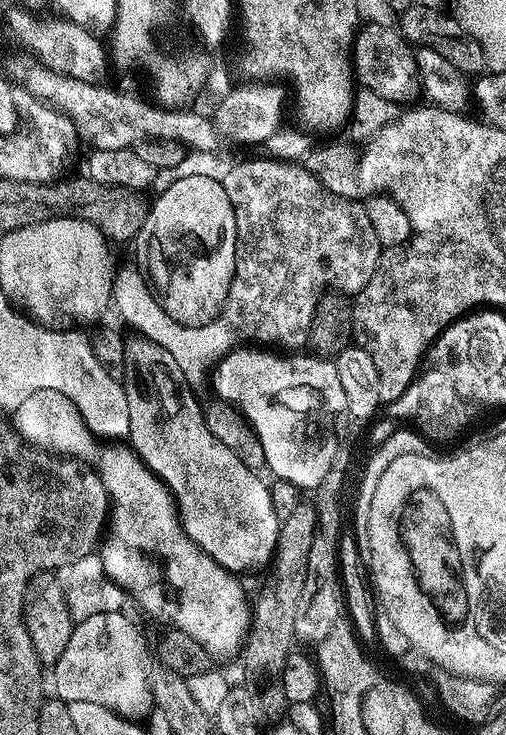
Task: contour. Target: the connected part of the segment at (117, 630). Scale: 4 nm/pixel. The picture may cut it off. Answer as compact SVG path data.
M103 612L79 621L72 630L70 643L62 658L52 666L51 676L43 681L43 691L55 700L75 704L86 700L108 706L126 716L147 710L151 693L148 690L148 664L144 646L135 626L122 612Z

